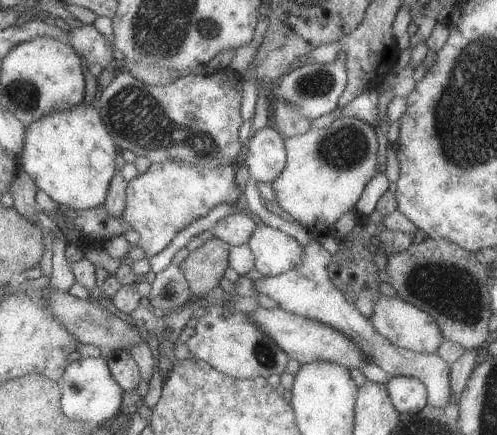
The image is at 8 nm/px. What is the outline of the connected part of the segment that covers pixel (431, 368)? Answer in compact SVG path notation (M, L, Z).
M316 238L303 246L303 255L298 265L282 274L273 277L265 276L254 281L255 291L257 294L260 292L272 298L281 309L335 328L359 348L368 362L379 366L391 377L400 375L421 380L427 390L428 405L443 408L443 410L452 406L449 402L449 364L445 363L436 353L415 353L394 346L387 338L376 332L371 322L345 299L344 293L337 289L328 278L326 265L330 257L331 254L322 247L321 239Z

